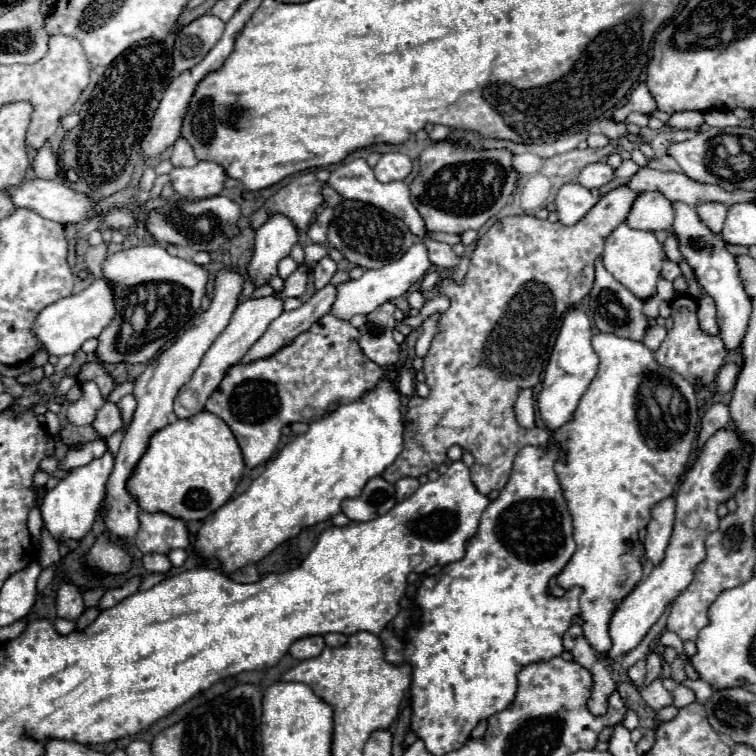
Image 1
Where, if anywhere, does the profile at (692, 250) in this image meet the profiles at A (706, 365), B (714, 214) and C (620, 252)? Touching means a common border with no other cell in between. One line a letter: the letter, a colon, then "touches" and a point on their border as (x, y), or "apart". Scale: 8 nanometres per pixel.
A: touches (722, 342)
B: touches (704, 223)
C: apart

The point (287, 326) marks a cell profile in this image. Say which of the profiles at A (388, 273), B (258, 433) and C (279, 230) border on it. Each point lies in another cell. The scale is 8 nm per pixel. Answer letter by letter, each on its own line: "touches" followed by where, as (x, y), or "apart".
A: touches (334, 299)
B: touches (286, 343)
C: apart

